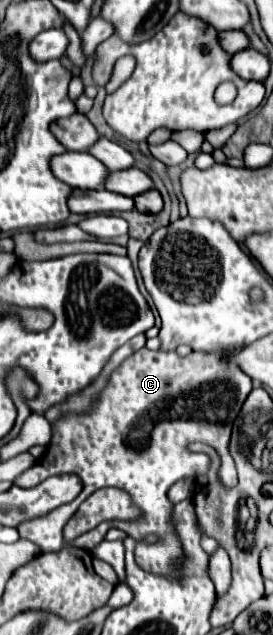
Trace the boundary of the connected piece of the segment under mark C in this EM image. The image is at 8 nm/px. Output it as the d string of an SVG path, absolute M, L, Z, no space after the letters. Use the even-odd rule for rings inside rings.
M239 346L237 350L231 348L227 352L215 352L215 354L203 354L203 352L191 352L189 356L179 356L177 352L153 352L147 348L137 350L133 356L129 356L109 378L107 388L101 392L99 396L99 404L93 408L93 412L89 416L67 416L63 420L59 420L57 424L53 424L53 438L43 454L43 462L35 462L33 468L25 470L19 478L17 478L17 486L21 488L33 488L37 484L41 484L43 480L51 478L51 476L59 476L59 474L75 474L81 478L83 482L83 490L81 494L69 502L63 504L55 510L51 510L49 514L37 516L33 520L23 522L21 526L17 526L17 532L21 538L31 540L33 544L37 544L41 548L41 552L59 552L67 546L61 530L65 528L65 524L69 522L69 518L77 512L79 504L95 490L105 488L105 486L115 486L121 488L125 492L131 494L131 498L139 504L139 508L143 510L143 518L141 520L125 520L125 522L103 522L97 528L93 528L89 534L79 536L77 540L69 542L77 548L83 550L93 550L107 534L109 528L121 528L125 530L129 536L133 536L135 540L139 540L139 566L145 572L153 572L171 580L181 580L181 568L187 560L185 552L183 552L183 544L179 540L179 536L175 534L175 526L173 526L173 504L167 498L167 490L183 480L183 478L199 478L203 476L209 466L211 466L211 458L207 454L193 454L187 452L183 448L183 444L189 442L205 442L209 446L213 446L219 454L221 454L221 480L227 486L235 486L237 484L237 470L235 470L235 462L233 456L229 452L229 438L231 438L231 430L233 430L233 422L237 418L237 414L241 412L241 406L245 402L245 398L251 392L251 378L233 362L233 358L243 350L245 346ZM147 534L157 534L159 542L155 544L145 544L141 542Z

